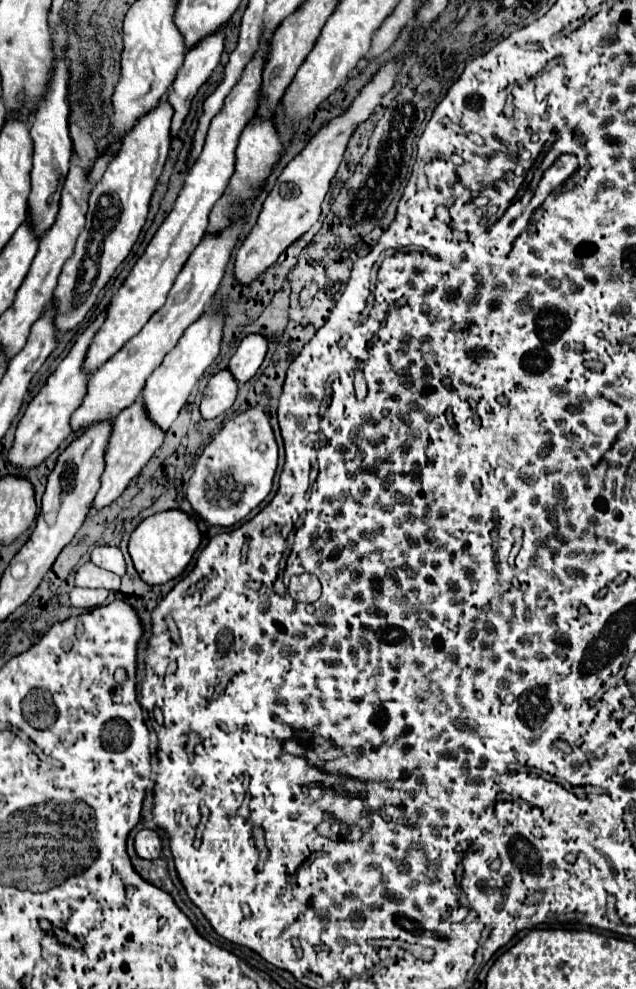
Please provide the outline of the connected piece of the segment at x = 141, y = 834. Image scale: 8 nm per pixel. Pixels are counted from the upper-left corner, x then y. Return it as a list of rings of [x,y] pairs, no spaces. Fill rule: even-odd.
[[[139,830],[133,846],[137,856],[143,860],[155,860],[161,854],[161,838],[153,830]]]

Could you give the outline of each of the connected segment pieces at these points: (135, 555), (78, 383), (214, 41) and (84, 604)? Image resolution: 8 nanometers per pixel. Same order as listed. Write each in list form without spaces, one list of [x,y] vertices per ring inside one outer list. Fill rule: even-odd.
[[[167,510],[167,512],[159,512],[145,518],[131,532],[129,554],[141,580],[149,586],[155,586],[155,584],[165,584],[177,578],[191,562],[199,544],[201,544],[201,534],[199,534],[195,518],[191,518],[189,514],[181,510]]]
[[[105,312],[81,334],[81,338],[75,342],[75,346],[71,348],[71,352],[67,354],[67,358],[57,366],[57,370],[47,378],[45,386],[41,388],[41,392],[29,402],[23,418],[17,424],[15,430],[15,440],[13,446],[7,454],[7,460],[11,462],[11,466],[15,468],[35,468],[41,462],[45,462],[57,448],[59,444],[69,436],[69,418],[71,414],[79,408],[81,398],[87,392],[87,374],[83,372],[83,360],[87,354],[87,348],[95,336],[95,332],[101,328],[105,318]]]
[[[217,32],[217,36],[215,34],[207,36],[185,54],[185,62],[179,68],[177,78],[167,94],[167,100],[173,106],[171,138],[175,138],[177,132],[181,130],[197,90],[209,80],[211,72],[219,64],[221,52],[223,52],[223,32]]]
[[[73,588],[69,594],[71,604],[75,608],[83,608],[83,610],[97,608],[99,604],[103,604],[107,600],[107,596],[109,596],[107,590],[85,590],[85,588]]]

